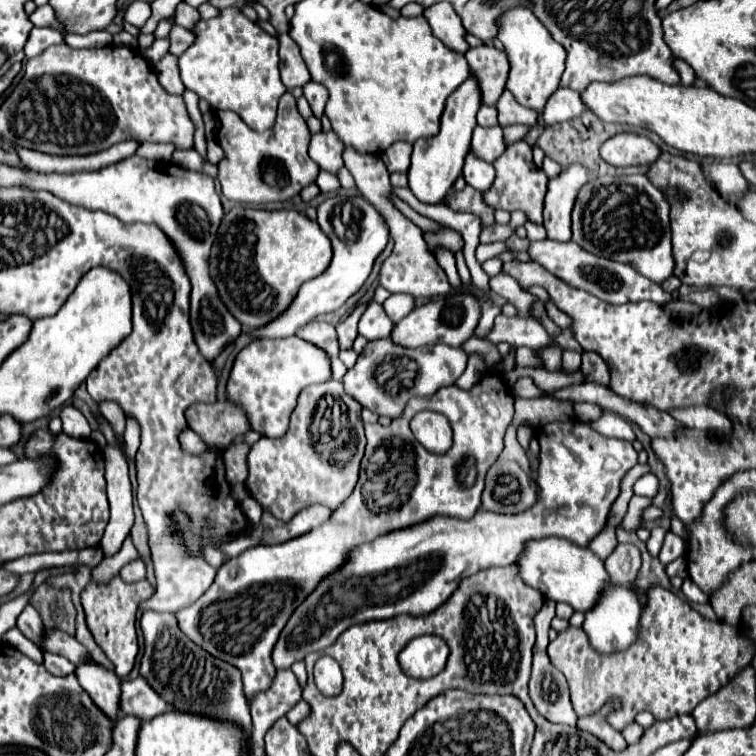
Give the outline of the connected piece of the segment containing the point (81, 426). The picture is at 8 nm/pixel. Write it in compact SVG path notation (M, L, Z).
M65 405L59 415L61 415L61 421L63 421L63 431L67 435L77 437L77 439L89 439L91 427L89 427L87 419L83 417L83 413L77 407Z

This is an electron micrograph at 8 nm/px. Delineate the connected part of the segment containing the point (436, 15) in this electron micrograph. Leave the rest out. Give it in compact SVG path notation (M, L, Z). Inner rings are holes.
M447 1L435 3L435 5L427 7L423 11L423 15L429 21L433 35L439 37L447 47L451 47L457 53L465 53L469 49L469 45L463 39L465 29L461 25L459 15L451 7L451 3L447 3Z

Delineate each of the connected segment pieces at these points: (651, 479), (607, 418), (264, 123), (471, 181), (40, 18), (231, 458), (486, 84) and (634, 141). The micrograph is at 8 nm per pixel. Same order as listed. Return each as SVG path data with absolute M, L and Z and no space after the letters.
M645 473L643 477L639 477L633 485L635 493L637 495L647 495L647 497L653 497L657 493L657 477L651 475L651 473Z
M603 413L599 419L589 421L589 427L595 427L595 431L599 431L601 435L607 435L607 437L635 441L635 435L631 431L631 423L615 413Z
M223 9L219 17L209 21L199 21L193 27L197 41L179 57L179 69L183 85L191 91L195 91L199 97L207 99L213 109L231 109L241 115L241 119L253 129L253 131L265 131L275 123L275 111L279 97L287 91L285 85L279 79L279 41L259 29L253 21L249 21L239 9Z
M473 153L467 155L465 159L465 167L463 167L463 177L467 181L467 185L479 189L479 191L487 191L495 179L495 169L491 163L485 163L481 159L475 159Z
M47 5L43 7L37 7L37 11L29 17L33 21L35 27L55 27L55 31L61 31L63 35L67 35L67 27L63 27L63 23L59 23L59 17L55 15L55 9Z
M233 443L225 453L225 473L229 483L243 483L247 479L247 453L249 445L245 443Z
M493 45L473 47L465 55L471 75L475 75L481 91L481 103L495 105L501 97L507 81L507 57L505 51L497 51Z
M617 133L601 145L601 157L615 165L651 165L661 155L661 149L645 135Z

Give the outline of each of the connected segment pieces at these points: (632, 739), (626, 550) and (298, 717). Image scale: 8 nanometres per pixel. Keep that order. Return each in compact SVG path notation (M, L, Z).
M631 723L631 725L627 725L621 731L621 735L627 739L627 743L639 743L639 739L643 737L643 733L645 733L645 729L641 725L637 725L637 723Z
M631 543L617 545L615 551L605 559L605 569L611 581L621 583L625 587L631 587L631 581L635 579L639 567L641 567L641 553Z
M301 699L290 711L286 714L287 719L293 725L297 725L305 719L310 713L309 705Z

